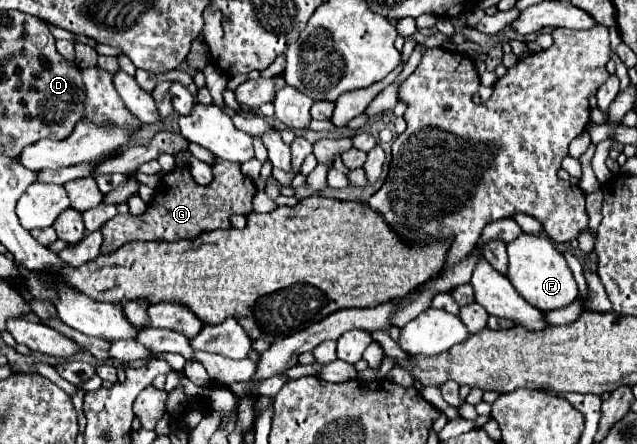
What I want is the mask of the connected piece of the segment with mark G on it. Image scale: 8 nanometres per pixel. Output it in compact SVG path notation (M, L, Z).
M217 160L213 166L215 180L209 186L199 186L189 174L189 168L175 168L161 178L161 184L155 188L153 202L147 206L143 218L133 218L131 214L119 214L111 218L103 228L103 244L101 254L111 254L119 250L123 244L133 240L165 240L177 242L187 238L197 238L203 232L211 230L227 230L231 228L229 218L235 214L247 216L251 212L251 202L255 196L255 184L251 178L243 176L241 164Z

